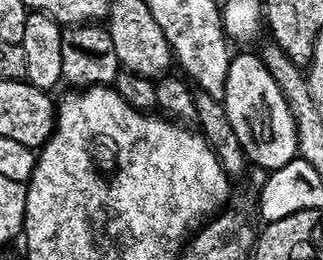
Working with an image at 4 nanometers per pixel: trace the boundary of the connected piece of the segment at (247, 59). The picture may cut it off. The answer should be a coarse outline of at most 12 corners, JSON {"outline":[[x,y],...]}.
{"outline":[[257,53],[229,59],[222,103],[253,165],[297,159],[290,106]]}

